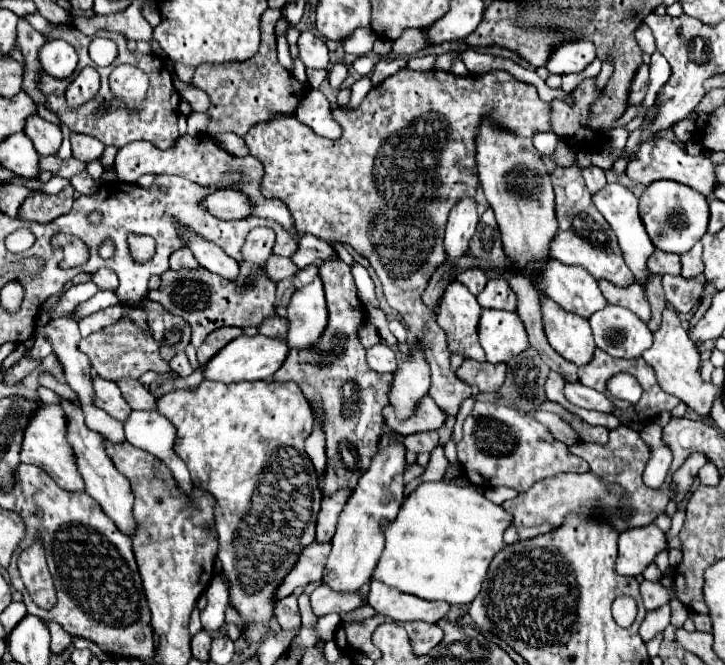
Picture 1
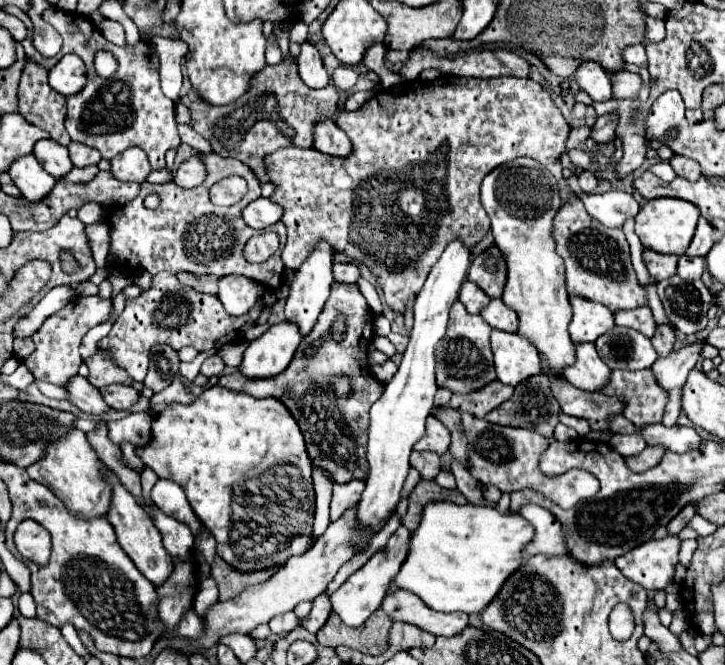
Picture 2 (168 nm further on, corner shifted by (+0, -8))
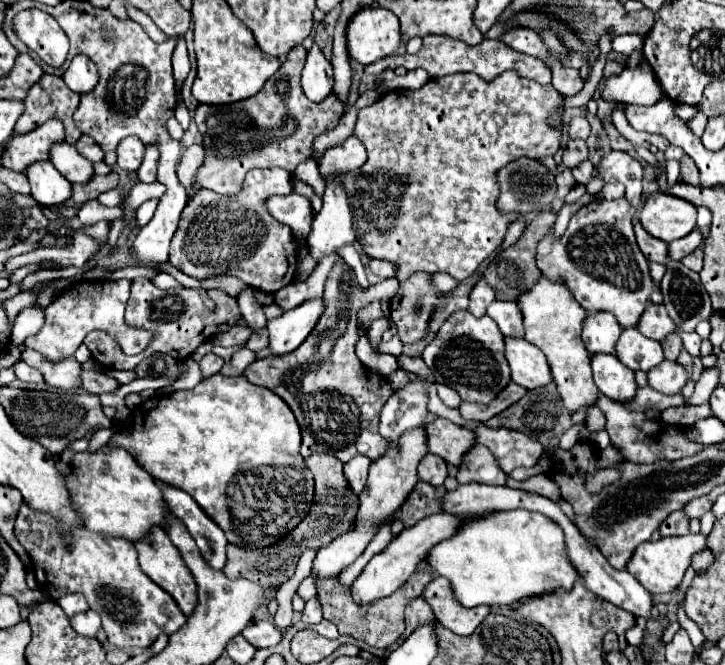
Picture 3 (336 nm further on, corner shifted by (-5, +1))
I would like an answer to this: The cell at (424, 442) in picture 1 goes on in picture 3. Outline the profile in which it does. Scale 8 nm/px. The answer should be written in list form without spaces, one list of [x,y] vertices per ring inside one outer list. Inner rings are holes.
[[[426,454],[420,464],[418,464],[418,478],[428,482],[428,484],[434,484],[434,486],[440,486],[444,484],[444,478],[448,476],[446,472],[446,462],[436,456],[436,454]]]

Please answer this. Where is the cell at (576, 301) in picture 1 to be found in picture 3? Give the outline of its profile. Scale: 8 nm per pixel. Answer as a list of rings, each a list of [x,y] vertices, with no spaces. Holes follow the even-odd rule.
[[[594,312],[584,318],[582,340],[590,354],[608,352],[614,354],[614,344],[622,332],[616,316],[612,312]]]

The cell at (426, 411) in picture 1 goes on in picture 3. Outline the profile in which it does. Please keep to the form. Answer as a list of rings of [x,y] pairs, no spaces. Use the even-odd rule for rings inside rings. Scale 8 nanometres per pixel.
[[[436,418],[434,422],[426,424],[424,430],[426,430],[428,452],[438,454],[440,458],[456,466],[460,464],[462,456],[476,444],[472,432],[468,432],[462,426],[456,426],[446,418]]]

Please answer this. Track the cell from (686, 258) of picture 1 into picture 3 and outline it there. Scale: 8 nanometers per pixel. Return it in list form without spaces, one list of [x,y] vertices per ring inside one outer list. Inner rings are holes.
[[[698,248],[698,252],[692,252],[692,254],[688,254],[688,256],[684,256],[684,260],[682,260],[682,264],[684,266],[688,266],[688,268],[692,268],[694,272],[700,272],[700,268],[702,268],[702,250]]]

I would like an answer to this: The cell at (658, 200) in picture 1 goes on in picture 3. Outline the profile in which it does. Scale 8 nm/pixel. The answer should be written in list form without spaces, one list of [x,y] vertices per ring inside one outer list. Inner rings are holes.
[[[652,192],[642,206],[640,222],[648,234],[672,242],[696,228],[696,206],[666,192]]]

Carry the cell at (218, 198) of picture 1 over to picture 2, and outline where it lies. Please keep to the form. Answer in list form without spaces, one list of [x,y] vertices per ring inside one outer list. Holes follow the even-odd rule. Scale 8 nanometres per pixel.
[[[255,199],[243,209],[243,219],[253,229],[265,229],[273,223],[279,223],[283,217],[283,207],[271,199]]]

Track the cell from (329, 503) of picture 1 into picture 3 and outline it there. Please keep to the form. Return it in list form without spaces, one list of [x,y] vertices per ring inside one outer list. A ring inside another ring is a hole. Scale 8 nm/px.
[[[356,456],[356,460],[350,460],[348,464],[344,464],[344,476],[354,494],[360,494],[364,490],[368,468],[370,468],[370,460],[364,456]]]

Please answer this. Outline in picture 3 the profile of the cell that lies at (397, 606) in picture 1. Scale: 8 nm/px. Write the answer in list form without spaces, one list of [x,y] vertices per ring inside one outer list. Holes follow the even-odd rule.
[[[436,576],[422,592],[422,598],[430,604],[436,620],[460,634],[460,636],[468,636],[476,630],[476,626],[484,620],[484,616],[490,612],[488,606],[476,606],[476,608],[464,608],[462,604],[458,604],[452,596],[452,590],[448,588],[446,580],[440,580],[440,576]]]

